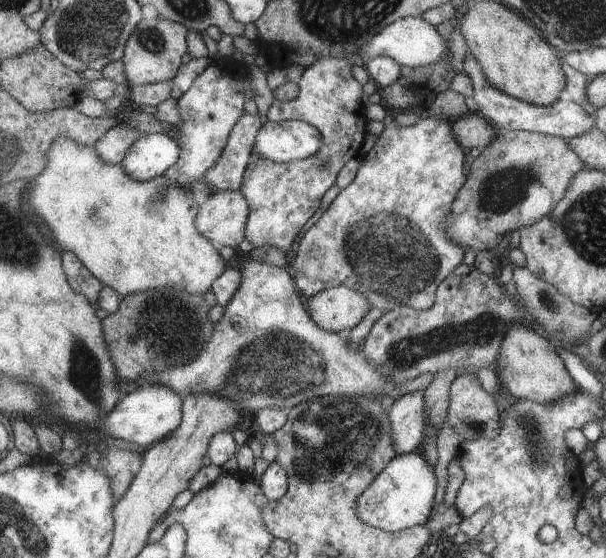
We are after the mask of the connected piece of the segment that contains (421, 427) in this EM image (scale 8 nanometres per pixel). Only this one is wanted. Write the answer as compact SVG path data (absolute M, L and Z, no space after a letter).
M423 391L403 395L388 409L397 456L421 450L426 437L425 418Z

